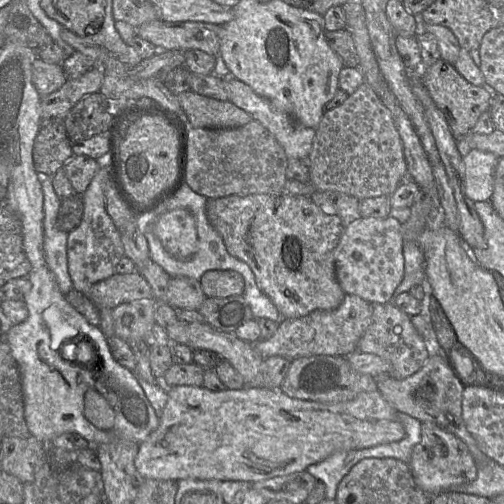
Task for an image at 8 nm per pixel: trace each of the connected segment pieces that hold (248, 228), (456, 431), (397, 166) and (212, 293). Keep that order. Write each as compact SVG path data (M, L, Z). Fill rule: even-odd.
M252 194L246 196L228 196L207 199L206 215L212 227L220 234L228 253L249 265L258 288L271 300L283 319L293 319L305 316L316 310L332 310L344 300L346 293L342 290L335 272L335 250L344 231L341 219L336 214L326 214L317 206L310 196L279 194Z
M429 356L424 366L415 374L396 379L389 374L376 377L378 391L398 412L403 412L420 422L431 422L462 440L477 462L488 458L477 446L473 436L467 430L462 417L462 400L465 384L460 380L450 362L441 356Z
M366 82L349 95L343 104L324 112L316 128L316 136L309 155L309 169L310 181L315 190L338 191L359 200L383 195L391 196L401 180L406 179L407 163L392 114Z
M234 270L207 271L199 282L206 297L227 298L244 294L244 279Z

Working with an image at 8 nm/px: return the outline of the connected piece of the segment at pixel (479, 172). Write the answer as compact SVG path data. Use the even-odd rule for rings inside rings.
M477 149L463 156L465 194L473 202L489 201L494 190L494 174L499 157Z

